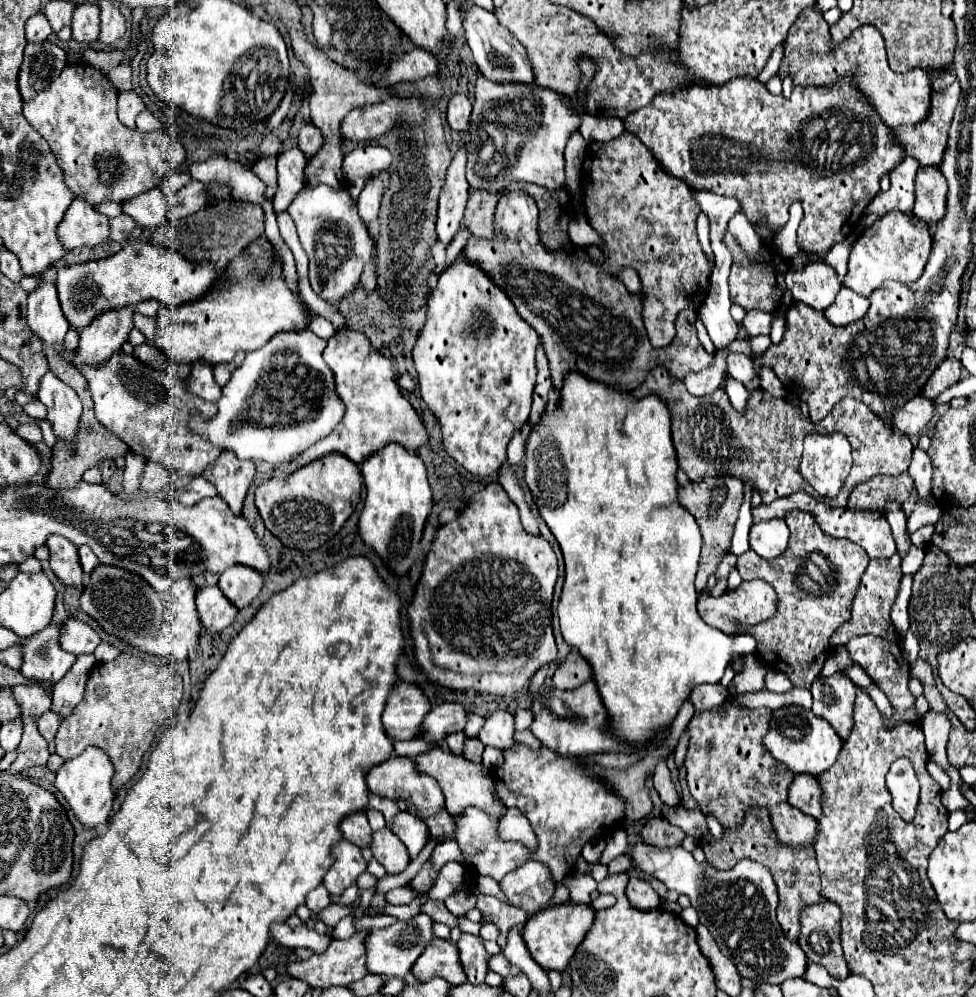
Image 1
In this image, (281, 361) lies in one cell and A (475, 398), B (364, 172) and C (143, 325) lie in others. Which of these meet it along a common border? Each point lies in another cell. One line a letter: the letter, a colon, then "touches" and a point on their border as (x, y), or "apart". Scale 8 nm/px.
A: apart
B: apart
C: apart

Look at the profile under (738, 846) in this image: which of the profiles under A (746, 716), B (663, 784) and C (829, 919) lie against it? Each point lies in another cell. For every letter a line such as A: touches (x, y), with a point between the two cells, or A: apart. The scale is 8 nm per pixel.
A: touches (772, 827)
B: apart
C: touches (799, 917)

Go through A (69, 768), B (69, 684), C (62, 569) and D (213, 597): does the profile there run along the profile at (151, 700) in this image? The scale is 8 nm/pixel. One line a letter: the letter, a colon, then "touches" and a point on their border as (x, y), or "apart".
A: touches (108, 759)
B: touches (83, 692)
C: apart
D: apart

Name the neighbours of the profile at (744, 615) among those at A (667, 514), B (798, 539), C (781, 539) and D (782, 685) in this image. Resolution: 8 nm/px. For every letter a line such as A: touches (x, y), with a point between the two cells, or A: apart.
A: touches (714, 626)
B: touches (772, 591)
C: apart
D: apart

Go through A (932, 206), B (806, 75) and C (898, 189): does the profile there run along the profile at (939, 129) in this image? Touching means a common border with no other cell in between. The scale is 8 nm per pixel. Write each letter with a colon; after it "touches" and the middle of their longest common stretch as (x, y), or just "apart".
A: touches (929, 167)
B: touches (921, 121)
C: touches (913, 159)

